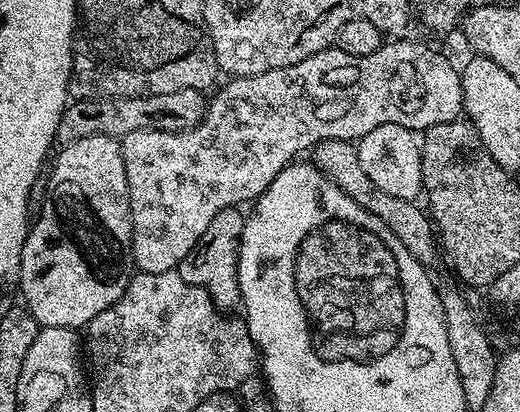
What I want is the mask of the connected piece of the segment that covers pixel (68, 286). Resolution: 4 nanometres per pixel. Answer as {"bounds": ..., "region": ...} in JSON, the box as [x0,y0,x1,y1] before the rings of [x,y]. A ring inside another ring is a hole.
{"bounds":[19,135,133,331],"region":[[[91,135],[75,139],[75,143],[60,150],[57,162],[52,162],[49,190],[39,219],[32,222],[23,243],[19,297],[24,308],[41,327],[67,327],[77,331],[88,326],[99,311],[107,311],[123,295],[133,264],[133,224],[129,206],[127,171],[123,167],[120,144],[112,137]]]}

